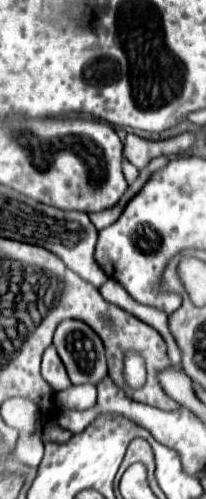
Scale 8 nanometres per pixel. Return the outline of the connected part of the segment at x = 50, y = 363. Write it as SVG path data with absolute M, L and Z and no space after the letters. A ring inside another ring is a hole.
M48 346L44 356L42 356L42 378L56 390L66 390L70 384L68 384L68 374L62 366L62 360L58 358L56 354L56 348L54 346Z

